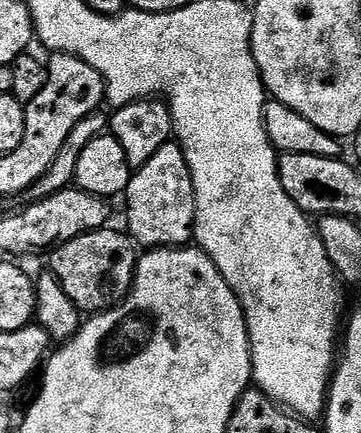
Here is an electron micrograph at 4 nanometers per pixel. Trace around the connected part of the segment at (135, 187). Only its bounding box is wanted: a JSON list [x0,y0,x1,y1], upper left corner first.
[123,141,195,248]

